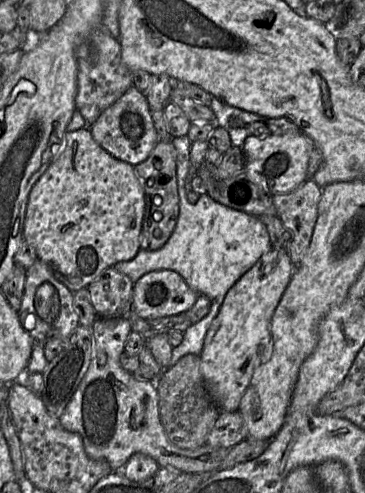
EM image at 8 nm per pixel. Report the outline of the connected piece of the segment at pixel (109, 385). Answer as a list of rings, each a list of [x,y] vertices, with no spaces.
[[[128,316],[98,318],[92,325],[95,345],[83,381],[59,418],[62,427],[81,436],[87,455],[107,461],[114,472],[121,472],[136,453],[152,457],[160,466],[186,473],[214,473],[221,470],[230,448],[204,445],[196,450],[181,449],[170,442],[159,413],[159,395],[153,381],[136,380],[122,368],[120,358],[132,332]]]

